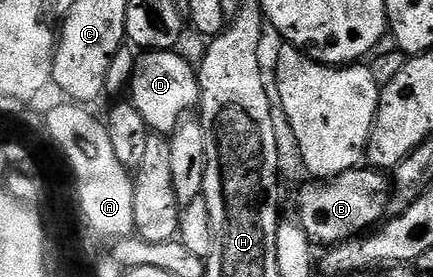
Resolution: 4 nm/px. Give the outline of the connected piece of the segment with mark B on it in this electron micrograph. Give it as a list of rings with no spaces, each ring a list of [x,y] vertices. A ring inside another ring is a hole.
[[[356,169],[341,173],[336,179],[307,181],[295,199],[294,218],[300,229],[307,234],[308,240],[315,245],[320,243],[320,248],[326,249],[335,246],[336,243],[343,243],[347,239],[370,232],[380,222],[379,217],[389,203],[389,179],[383,175],[386,174],[379,169]]]

